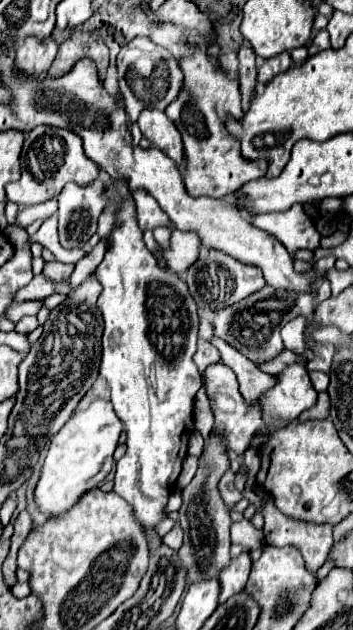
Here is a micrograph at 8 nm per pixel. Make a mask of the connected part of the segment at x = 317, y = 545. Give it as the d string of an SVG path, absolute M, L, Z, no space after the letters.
M256 489L256 493L264 501L262 515L266 521L264 523L266 543L272 543L276 547L296 545L302 551L308 567L318 571L332 547L332 527L310 525L310 523L300 523L300 521L288 519L274 507L272 501L266 501L258 489Z

